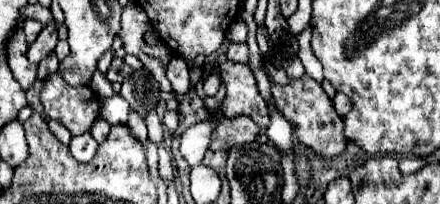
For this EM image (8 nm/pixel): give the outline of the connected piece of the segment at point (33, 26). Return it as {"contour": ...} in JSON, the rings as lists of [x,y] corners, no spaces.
{"contour":[[[25,18],[23,20],[23,30],[25,30],[25,36],[27,36],[27,44],[33,44],[33,40],[37,38],[37,34],[43,30],[43,24],[39,20]]]}

